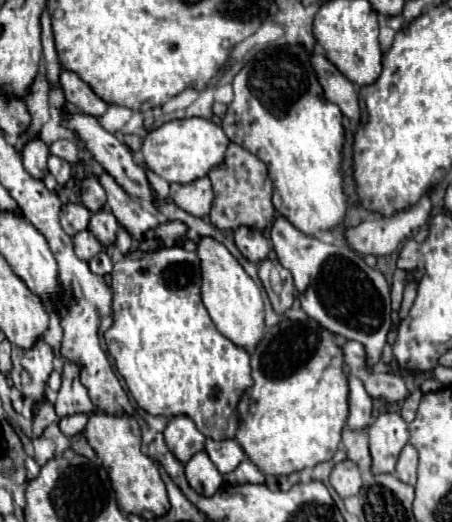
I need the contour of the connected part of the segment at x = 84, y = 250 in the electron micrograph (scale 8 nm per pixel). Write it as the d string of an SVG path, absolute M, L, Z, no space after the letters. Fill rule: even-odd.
M84 230L84 232L78 232L78 234L74 236L74 250L76 250L76 256L78 256L80 260L88 262L88 260L92 260L96 254L100 254L100 252L104 250L104 246L98 242L98 238L96 238L92 232Z

